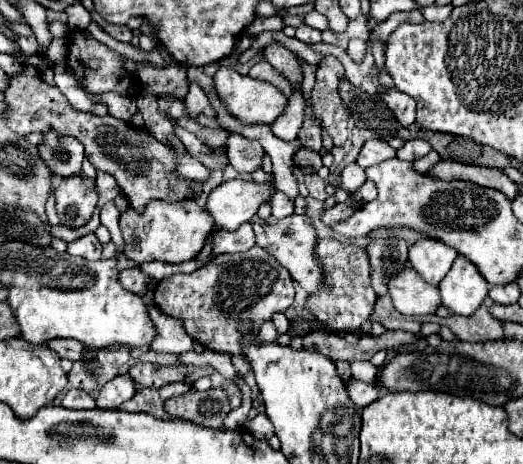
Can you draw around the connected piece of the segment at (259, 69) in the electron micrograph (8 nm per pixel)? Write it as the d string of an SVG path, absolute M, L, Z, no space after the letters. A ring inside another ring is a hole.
M259 61L259 63L255 63L255 65L251 67L249 75L251 75L253 79L261 79L261 81L267 81L267 83L275 85L275 87L281 89L287 97L291 95L291 85L289 85L289 81L281 79L281 73L277 73L267 61Z

